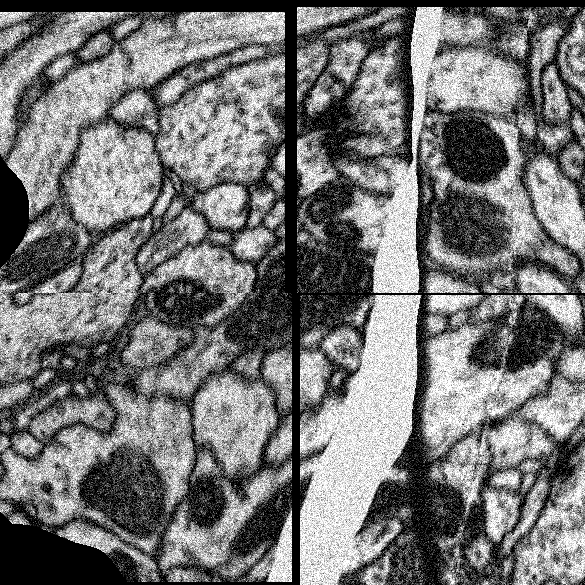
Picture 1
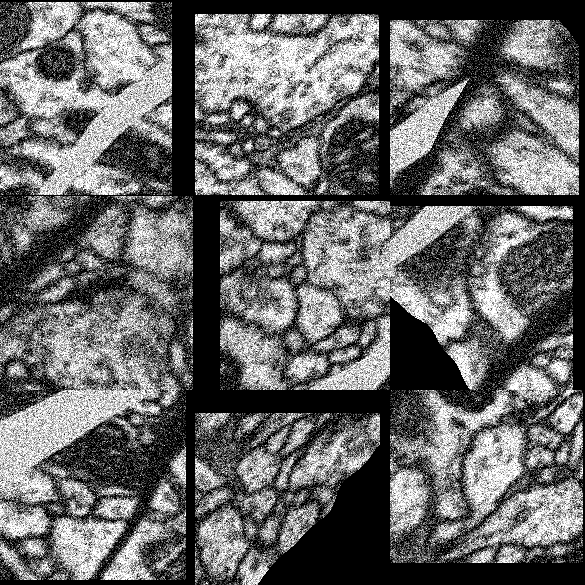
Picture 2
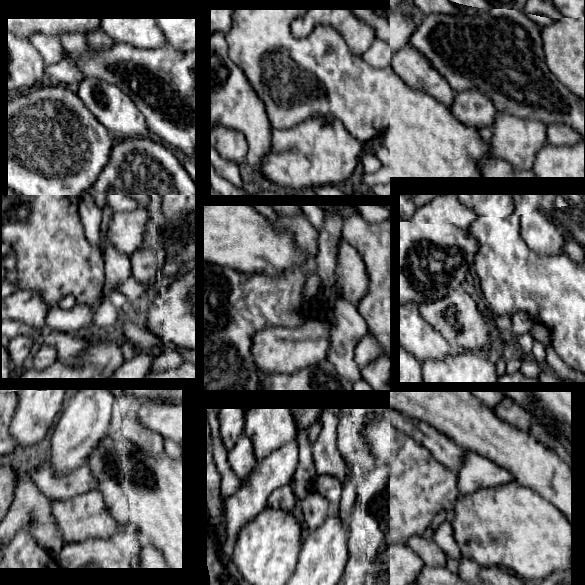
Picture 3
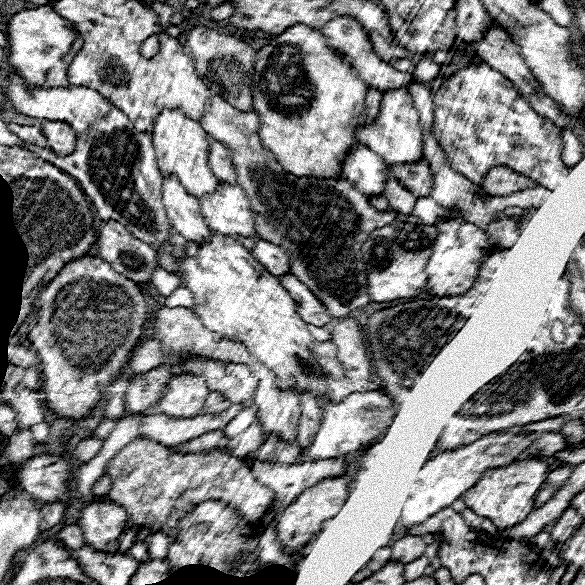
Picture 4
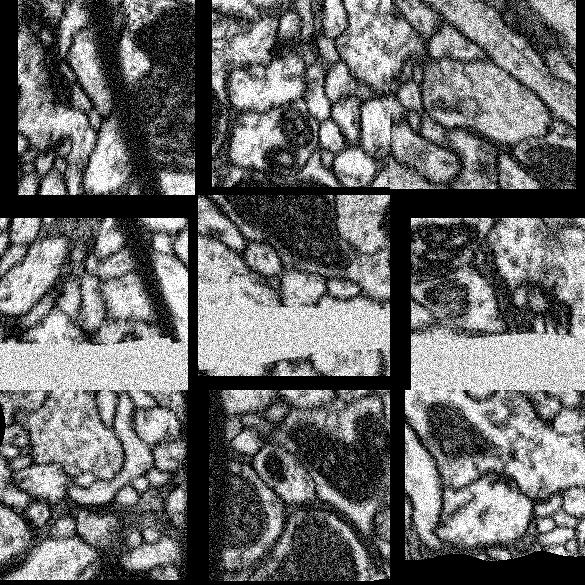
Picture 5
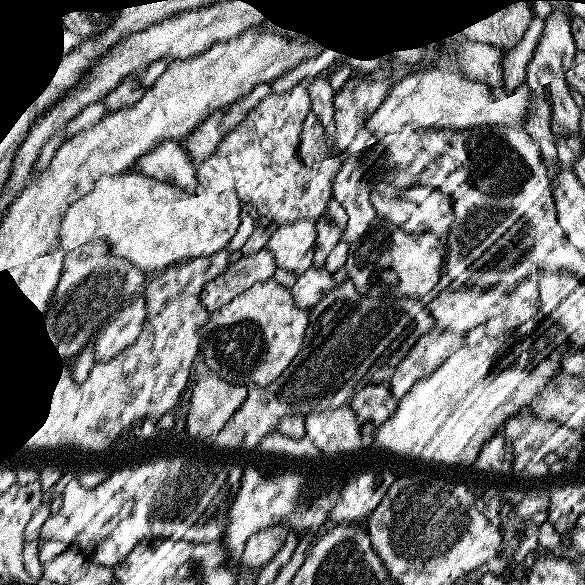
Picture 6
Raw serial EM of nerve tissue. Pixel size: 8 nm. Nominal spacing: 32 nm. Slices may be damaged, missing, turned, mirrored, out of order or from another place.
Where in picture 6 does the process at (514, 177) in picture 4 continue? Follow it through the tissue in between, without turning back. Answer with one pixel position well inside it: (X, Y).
(312, 140)

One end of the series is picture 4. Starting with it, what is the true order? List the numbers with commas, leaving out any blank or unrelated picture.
4, 5, 3, 6, 1, 2

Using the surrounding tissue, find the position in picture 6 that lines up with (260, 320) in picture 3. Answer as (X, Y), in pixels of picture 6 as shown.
(438, 180)

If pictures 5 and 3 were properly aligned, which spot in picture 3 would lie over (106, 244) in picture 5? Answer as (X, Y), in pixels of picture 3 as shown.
(58, 469)

